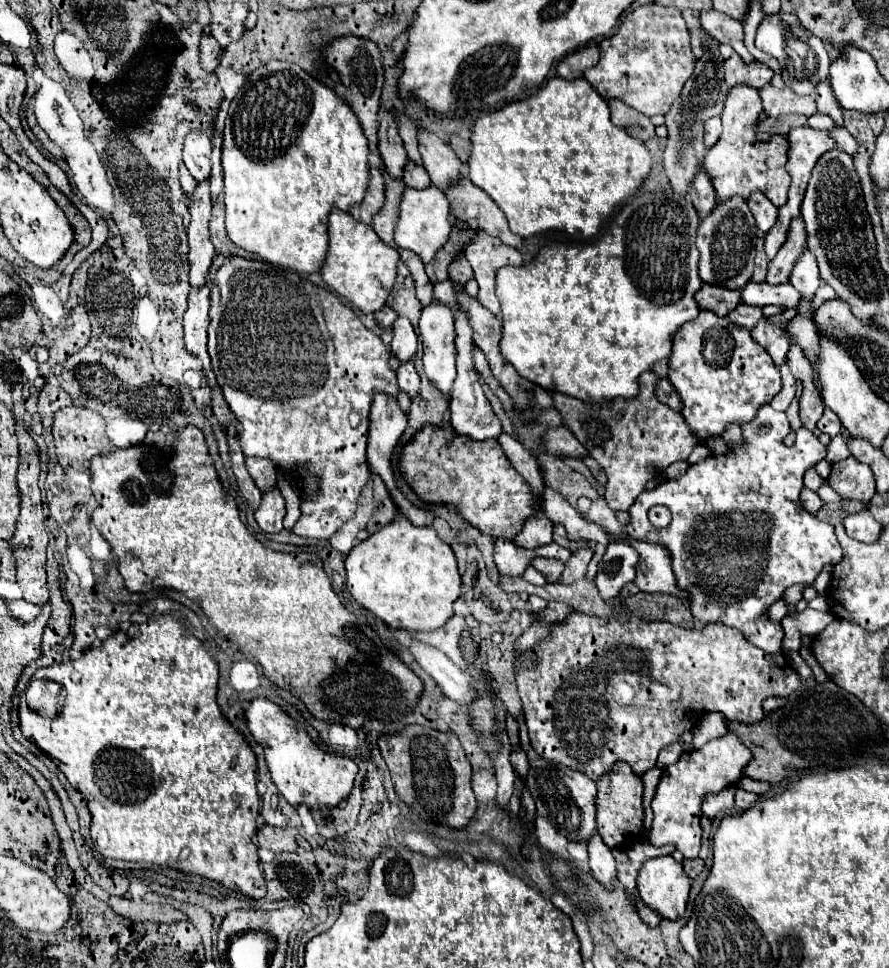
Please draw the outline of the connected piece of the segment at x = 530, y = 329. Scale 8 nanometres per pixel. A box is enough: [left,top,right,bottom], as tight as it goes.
[496,190,702,404]

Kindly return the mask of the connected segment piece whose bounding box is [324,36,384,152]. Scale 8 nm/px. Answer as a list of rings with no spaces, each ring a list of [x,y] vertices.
[[[344,36],[336,42],[332,42],[326,48],[326,62],[338,72],[340,80],[344,86],[348,86],[350,92],[350,102],[352,102],[352,110],[358,116],[362,128],[364,128],[364,136],[368,138],[370,150],[376,150],[376,132],[378,132],[378,104],[380,104],[380,92],[382,92],[382,82],[384,82],[384,70],[382,70],[382,56],[380,50],[374,42],[364,40],[364,38],[356,38],[356,36]]]

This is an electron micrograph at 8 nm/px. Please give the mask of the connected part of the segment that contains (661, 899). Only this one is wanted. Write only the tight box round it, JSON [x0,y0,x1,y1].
[638,856,692,920]

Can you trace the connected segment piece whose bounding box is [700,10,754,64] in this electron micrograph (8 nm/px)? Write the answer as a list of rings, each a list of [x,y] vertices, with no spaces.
[[[708,10],[708,12],[700,12],[700,22],[704,26],[704,30],[718,40],[718,44],[728,44],[734,48],[734,52],[740,54],[740,58],[744,62],[754,62],[754,56],[746,50],[744,46],[744,30],[742,30],[742,22],[734,20],[732,16],[720,14],[716,10]]]

